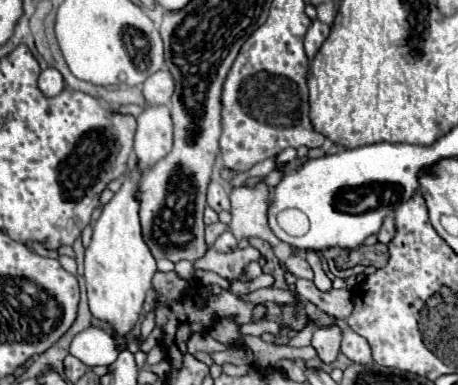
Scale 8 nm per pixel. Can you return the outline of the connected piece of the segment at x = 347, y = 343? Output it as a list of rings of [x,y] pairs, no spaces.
[[[336,319],[336,323],[340,325],[344,337],[342,337],[342,353],[352,359],[354,363],[360,363],[360,365],[370,365],[374,359],[372,359],[372,351],[370,351],[370,345],[364,337],[360,337],[356,331],[352,331],[348,327],[346,321],[342,319]]]

